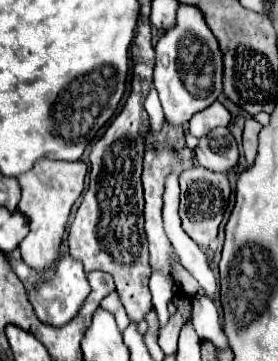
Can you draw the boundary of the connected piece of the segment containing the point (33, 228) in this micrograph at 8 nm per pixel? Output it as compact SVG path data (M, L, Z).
M42 158L34 164L32 170L18 176L22 188L22 200L18 212L28 218L30 232L20 242L22 260L36 272L48 272L54 268L54 262L60 258L60 246L64 240L64 230L68 224L70 210L84 190L86 164L84 162L60 162Z

